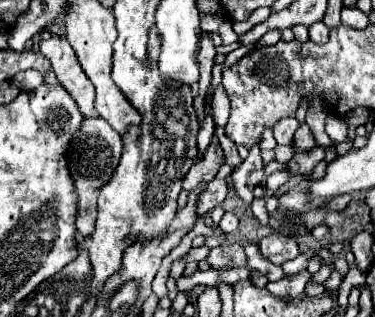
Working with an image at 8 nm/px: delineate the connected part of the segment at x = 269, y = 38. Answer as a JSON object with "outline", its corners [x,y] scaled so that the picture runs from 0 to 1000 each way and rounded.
{"outline":[[[728,91],[717,95],[699,114],[699,120],[683,132],[680,151],[696,151],[699,145],[720,145],[736,139],[749,126],[749,95]]]}

